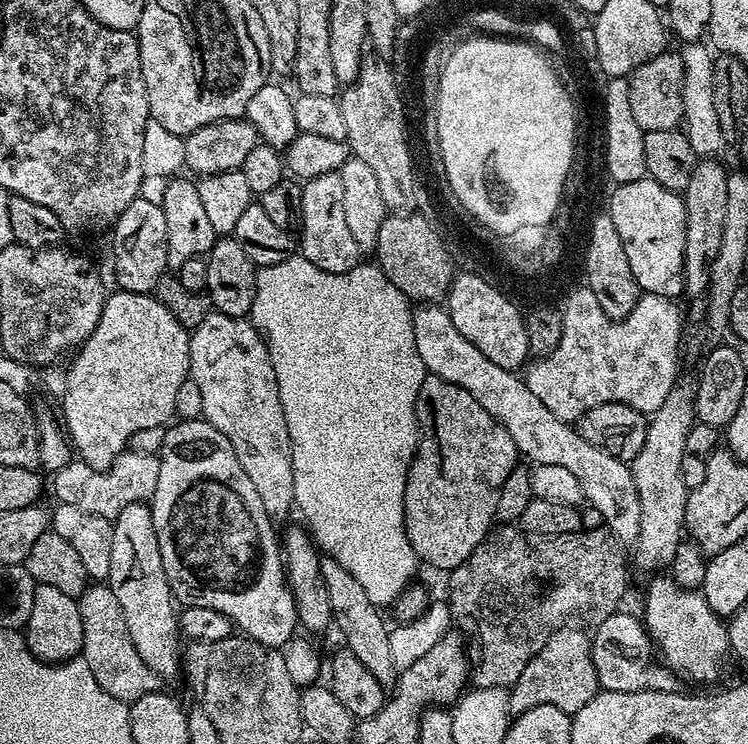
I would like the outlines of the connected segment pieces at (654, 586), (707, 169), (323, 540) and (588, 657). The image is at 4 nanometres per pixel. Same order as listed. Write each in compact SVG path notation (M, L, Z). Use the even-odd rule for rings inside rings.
M668 574L653 576L656 577L644 592L642 623L648 629L659 659L664 667L681 677L689 676L696 684L714 683L724 659L730 656L727 623L710 610L703 591L678 586Z
M704 158L690 174L690 183L684 191L684 209L686 210L686 250L684 251L684 291L690 297L703 297L708 291L708 271L714 262L714 254L718 254L718 245L722 242L722 221L726 215L726 178L729 169L720 165L716 158Z
M293 254L274 266L259 269L256 274L256 293L252 303L250 319L262 333L270 354L270 362L274 366L274 378L278 378L278 394L282 398L282 410L286 414L286 426L290 430L292 443L292 465L294 466L294 498L295 507L304 515L303 523L312 533L317 545L327 555L333 556L339 564L362 585L362 590L377 606L392 606L403 594L406 587L413 583L418 561L410 546L410 538L406 538L404 525L404 495L406 494L406 478L416 456L418 429L416 426L416 399L424 377L424 363L418 355L418 346L414 342L414 326L412 325L413 305L390 278L375 263L357 263L355 268L342 274L330 274L326 270L318 270L314 262L304 256Z
M565 626L550 634L550 638L546 638L546 646L542 646L542 650L538 650L538 654L534 654L530 662L526 662L522 674L518 674L518 678L510 685L509 713L519 714L534 710L534 706L558 706L558 710L575 714L601 691L594 670L589 633L572 627Z

